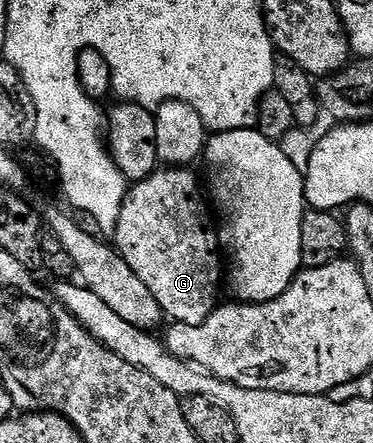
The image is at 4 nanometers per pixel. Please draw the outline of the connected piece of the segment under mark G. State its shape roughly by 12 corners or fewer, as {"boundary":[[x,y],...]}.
{"boundary":[[187,166],[132,183],[113,247],[197,326],[225,260]]}

